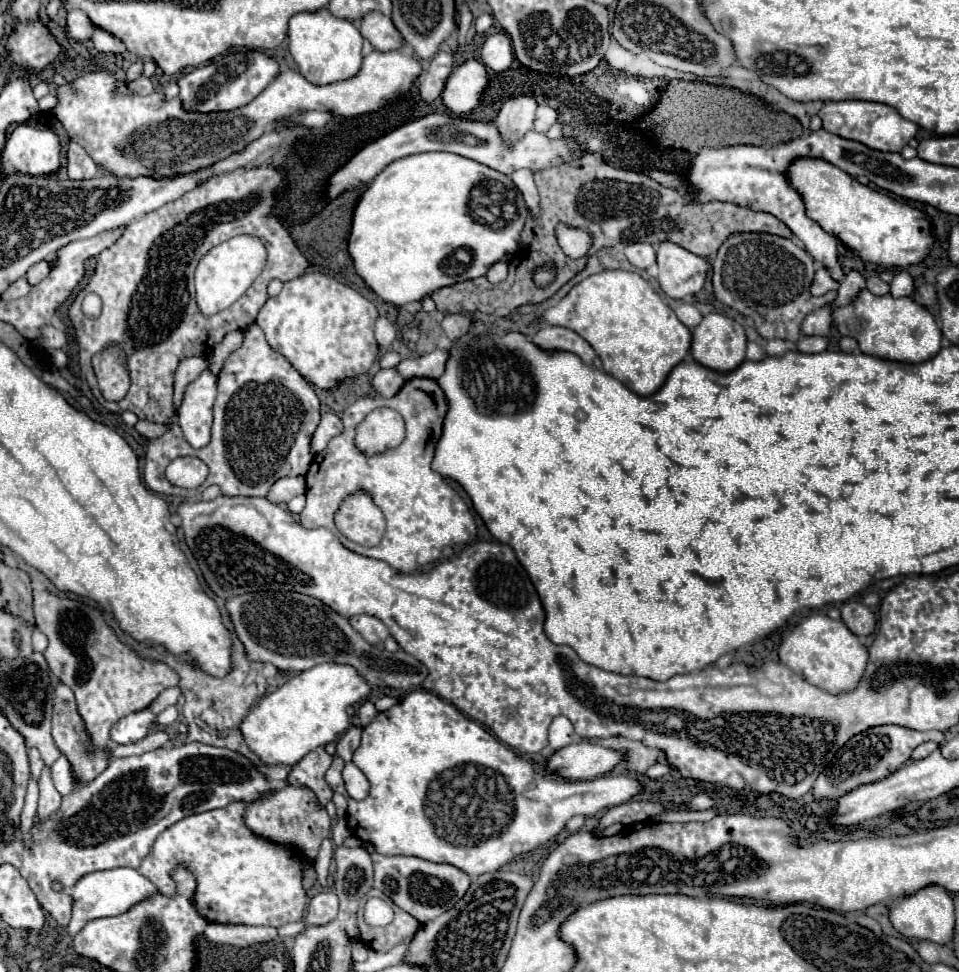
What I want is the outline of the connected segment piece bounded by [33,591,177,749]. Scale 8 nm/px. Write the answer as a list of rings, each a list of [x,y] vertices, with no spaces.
[[[33,591],[33,609],[35,609],[35,621],[37,627],[47,635],[49,647],[45,649],[45,659],[49,663],[51,673],[65,683],[67,687],[73,689],[75,699],[77,699],[77,709],[79,715],[85,723],[85,729],[89,733],[89,741],[93,747],[109,747],[109,729],[113,723],[117,723],[121,717],[141,711],[151,705],[151,701],[167,687],[177,685],[177,675],[165,667],[165,663],[153,663],[147,659],[141,659],[133,653],[131,647],[121,643],[113,629],[109,629],[101,617],[101,611],[75,599],[61,599],[49,591]]]

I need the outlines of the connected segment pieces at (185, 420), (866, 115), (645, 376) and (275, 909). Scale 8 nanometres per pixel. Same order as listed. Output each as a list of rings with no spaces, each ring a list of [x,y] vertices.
[[[205,369],[185,389],[183,403],[177,409],[177,423],[191,447],[205,447],[211,435],[213,403],[217,395],[217,375]]]
[[[839,101],[839,103],[825,103],[819,111],[819,117],[823,119],[823,129],[829,133],[835,133],[845,139],[859,141],[871,149],[877,151],[895,151],[899,153],[909,139],[917,133],[917,125],[903,119],[893,107],[883,103],[871,103],[871,101]]]
[[[605,269],[583,279],[555,307],[547,309],[541,321],[579,333],[601,357],[605,371],[621,379],[637,395],[657,391],[665,383],[665,375],[687,357],[691,347],[691,331],[649,283],[633,271]]]
[[[231,803],[221,811],[205,811],[205,815],[189,815],[177,821],[173,827],[165,829],[155,845],[151,855],[147,855],[137,869],[143,877],[147,877],[163,895],[173,895],[173,879],[169,879],[169,871],[177,867],[177,863],[185,863],[189,871],[197,877],[195,905],[201,915],[215,923],[235,923],[235,925],[265,925],[265,927],[281,927],[289,921],[299,921],[303,917],[307,905],[307,893],[301,885],[301,855],[293,847],[275,845],[267,839],[253,835],[243,823],[243,811],[247,803]]]

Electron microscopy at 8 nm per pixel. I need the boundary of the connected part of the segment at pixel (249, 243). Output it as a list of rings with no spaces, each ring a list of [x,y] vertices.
[[[235,235],[215,247],[211,247],[197,265],[195,287],[197,287],[197,305],[203,315],[215,315],[217,311],[233,305],[249,285],[259,277],[261,269],[267,263],[267,249],[259,237],[253,235]]]

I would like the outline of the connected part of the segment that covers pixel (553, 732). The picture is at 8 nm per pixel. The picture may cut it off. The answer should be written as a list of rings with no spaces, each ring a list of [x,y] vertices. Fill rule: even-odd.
[[[555,717],[551,727],[549,727],[549,745],[551,749],[561,749],[565,745],[569,745],[573,739],[573,725],[569,723],[569,719],[565,717]]]

